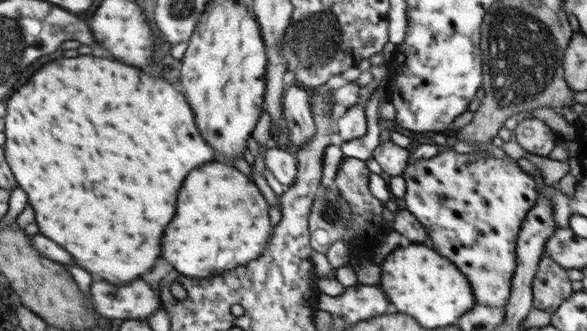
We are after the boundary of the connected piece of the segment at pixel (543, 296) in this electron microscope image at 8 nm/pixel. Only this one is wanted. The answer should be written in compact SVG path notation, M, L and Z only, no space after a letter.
M544 251L540 257L535 275L530 283L532 307L552 314L567 300L571 293L571 283L565 277L565 269Z

